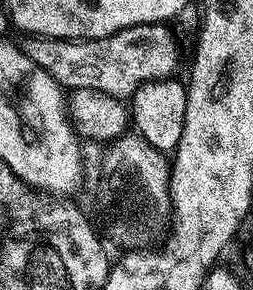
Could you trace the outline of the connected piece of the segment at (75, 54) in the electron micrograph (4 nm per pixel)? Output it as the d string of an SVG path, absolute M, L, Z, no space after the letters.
M164 23L140 24L98 40L53 40L49 36L25 34L21 36L22 40L19 40L19 47L38 68L47 70L47 74L51 74L53 81L60 84L62 89L90 88L108 96L129 98L138 85L148 80L167 80L176 73L173 71L177 68L177 44L165 28L168 27Z

